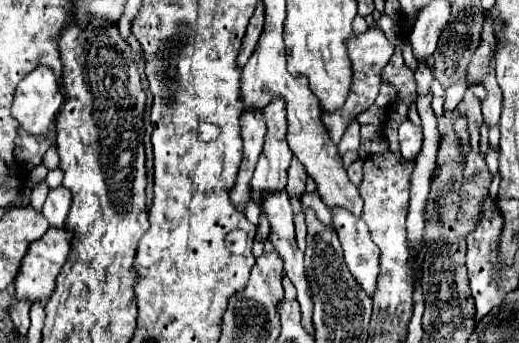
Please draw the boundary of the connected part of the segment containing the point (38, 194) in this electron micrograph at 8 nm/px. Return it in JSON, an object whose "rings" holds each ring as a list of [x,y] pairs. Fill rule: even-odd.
{"rings":[[[43,182],[41,186],[35,186],[35,190],[33,190],[33,194],[31,194],[31,208],[35,210],[35,212],[41,212],[41,206],[43,206],[43,202],[45,202],[45,196],[47,196],[47,184]]]}

